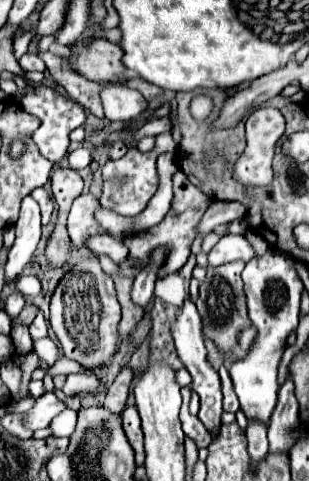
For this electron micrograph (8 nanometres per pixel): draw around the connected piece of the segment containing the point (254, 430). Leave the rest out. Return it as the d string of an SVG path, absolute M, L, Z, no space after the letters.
M248 423L246 437L248 437L248 453L252 457L252 463L258 463L268 453L268 439L266 439L268 423Z

